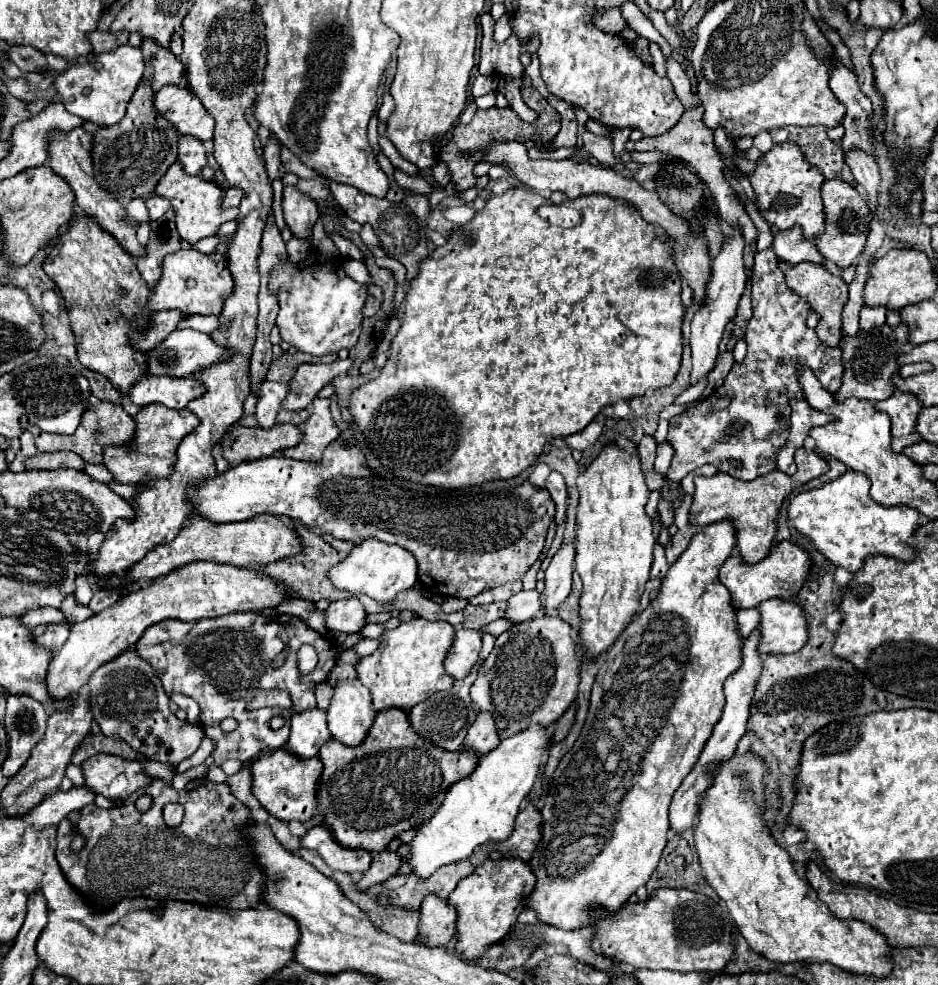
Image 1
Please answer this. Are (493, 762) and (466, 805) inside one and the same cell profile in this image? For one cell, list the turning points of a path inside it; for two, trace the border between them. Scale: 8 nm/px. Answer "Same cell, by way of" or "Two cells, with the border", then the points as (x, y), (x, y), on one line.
Same cell, by way of (481, 803)

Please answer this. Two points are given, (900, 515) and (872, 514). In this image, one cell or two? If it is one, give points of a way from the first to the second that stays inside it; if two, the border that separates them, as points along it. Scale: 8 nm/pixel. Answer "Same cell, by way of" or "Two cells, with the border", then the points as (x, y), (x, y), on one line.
Same cell, by way of (886, 517)

